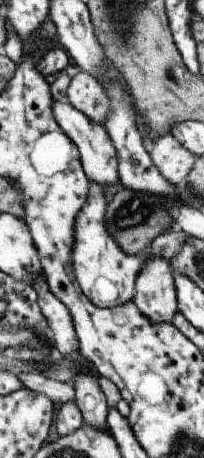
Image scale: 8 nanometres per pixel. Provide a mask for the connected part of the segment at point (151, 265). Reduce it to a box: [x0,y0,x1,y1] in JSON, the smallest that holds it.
[132,254,178,322]

